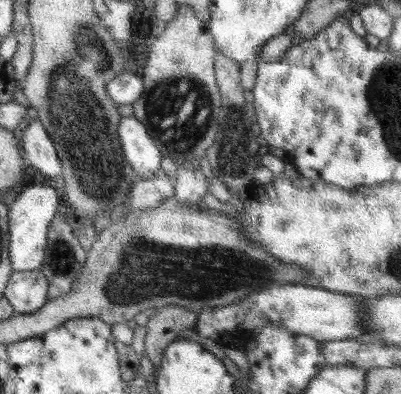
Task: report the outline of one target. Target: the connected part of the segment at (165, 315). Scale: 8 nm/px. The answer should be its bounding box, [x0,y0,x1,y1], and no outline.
[144,305,197,375]

